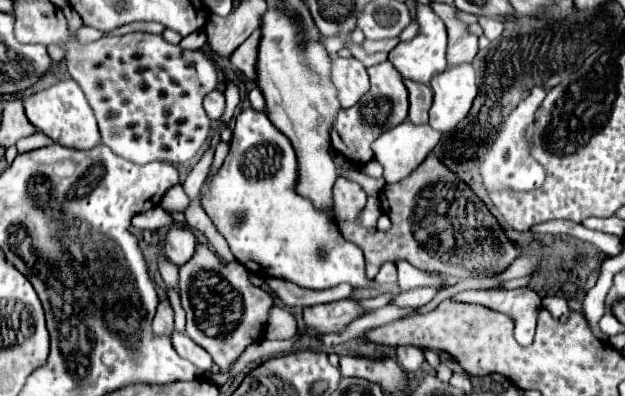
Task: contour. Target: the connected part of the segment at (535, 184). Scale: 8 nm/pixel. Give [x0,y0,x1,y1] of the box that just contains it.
[481,86,545,190]

